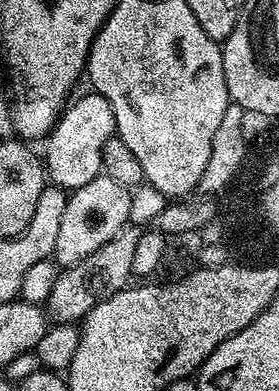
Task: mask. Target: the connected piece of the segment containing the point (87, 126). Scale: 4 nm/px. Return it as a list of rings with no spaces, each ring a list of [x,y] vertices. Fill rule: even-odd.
[[[92,90],[86,92],[86,96],[79,97],[77,101],[74,99],[62,111],[57,118],[57,123],[53,125],[52,132],[44,141],[46,144],[45,152],[43,151],[43,163],[48,183],[66,190],[76,190],[87,186],[87,182],[102,175],[103,146],[107,146],[107,142],[117,131],[115,118],[111,114],[111,106],[107,98],[103,98]]]

